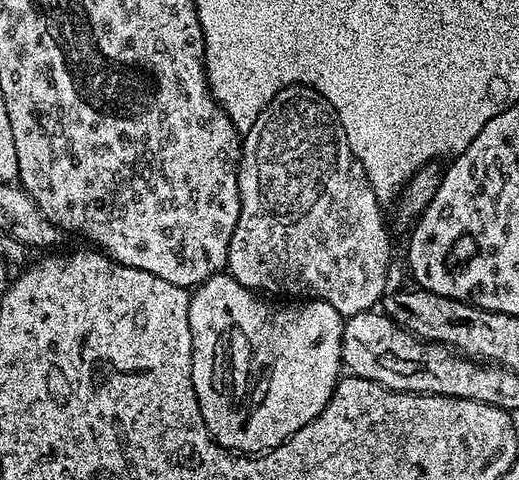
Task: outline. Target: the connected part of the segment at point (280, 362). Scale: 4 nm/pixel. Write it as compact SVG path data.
M220 272L206 278L194 287L189 304L189 332L193 336L193 392L197 396L197 404L201 408L201 416L205 428L214 438L215 443L223 449L238 452L243 456L258 456L279 446L291 438L305 424L309 424L325 408L325 404L333 396L335 383L341 377L342 360L342 330L344 315L333 308L333 304L318 300L287 300L284 306L278 306L278 301L268 300L256 291L245 288L227 272Z

